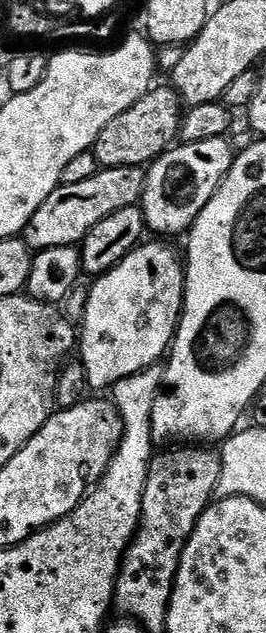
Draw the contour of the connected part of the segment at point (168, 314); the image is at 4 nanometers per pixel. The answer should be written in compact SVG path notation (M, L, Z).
M146 241L135 247L113 269L89 284L86 312L80 324L80 362L91 388L110 389L115 383L147 371L173 344L182 302L186 300L186 269L183 256L166 244L169 242L154 242L158 243Z

